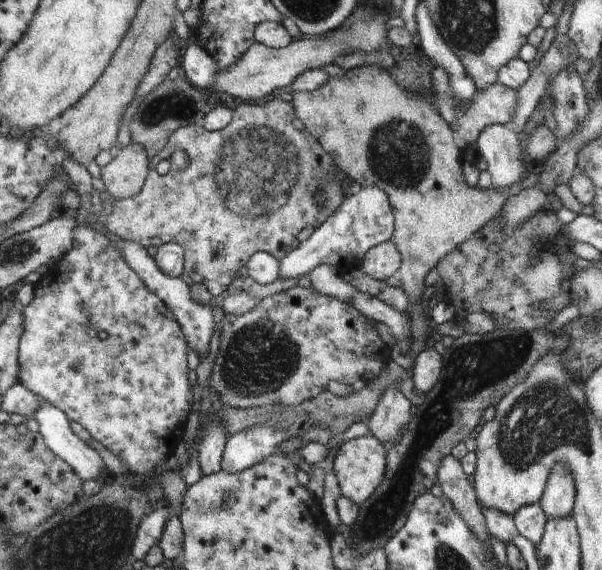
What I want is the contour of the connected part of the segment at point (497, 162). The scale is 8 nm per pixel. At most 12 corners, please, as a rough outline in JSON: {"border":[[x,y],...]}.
{"border":[[501,124],[476,139],[492,187],[502,190],[527,173],[520,137]]}

